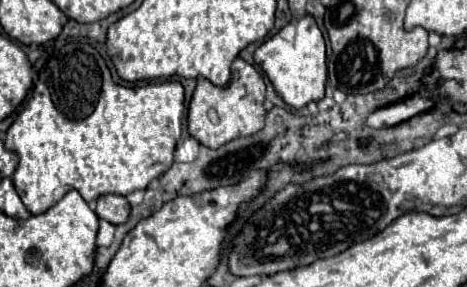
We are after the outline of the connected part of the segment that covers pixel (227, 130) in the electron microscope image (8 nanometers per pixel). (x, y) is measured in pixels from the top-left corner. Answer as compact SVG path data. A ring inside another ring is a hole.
M236 58L232 62L230 84L226 84L222 88L200 78L198 86L192 94L190 106L188 106L190 136L208 148L220 148L222 144L226 144L234 138L256 134L260 128L264 128L264 116L266 116L264 90L266 90L266 86L264 86L262 76L242 58Z

